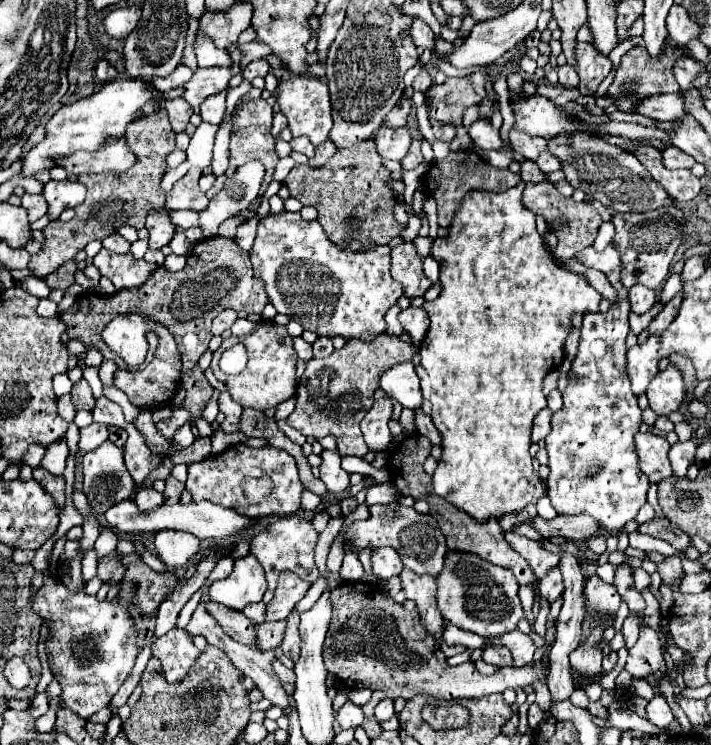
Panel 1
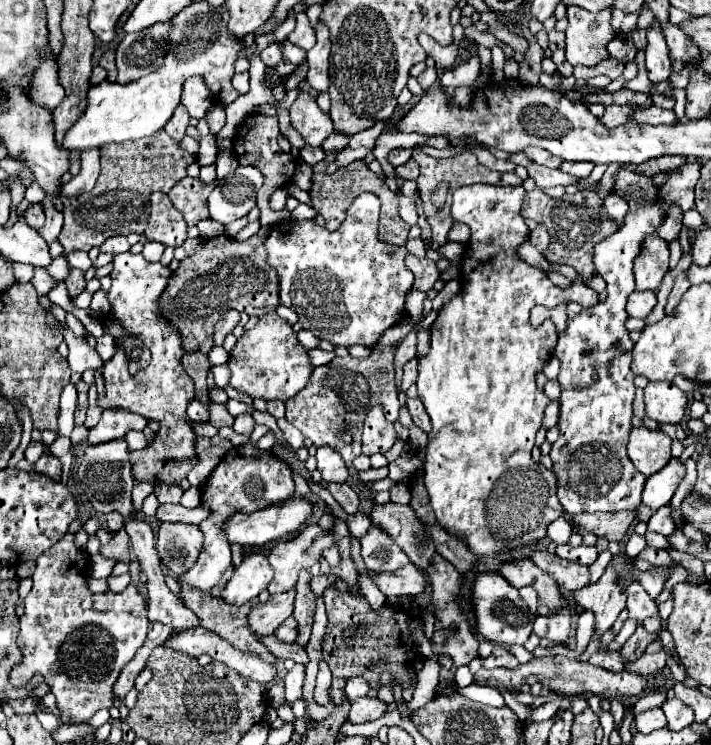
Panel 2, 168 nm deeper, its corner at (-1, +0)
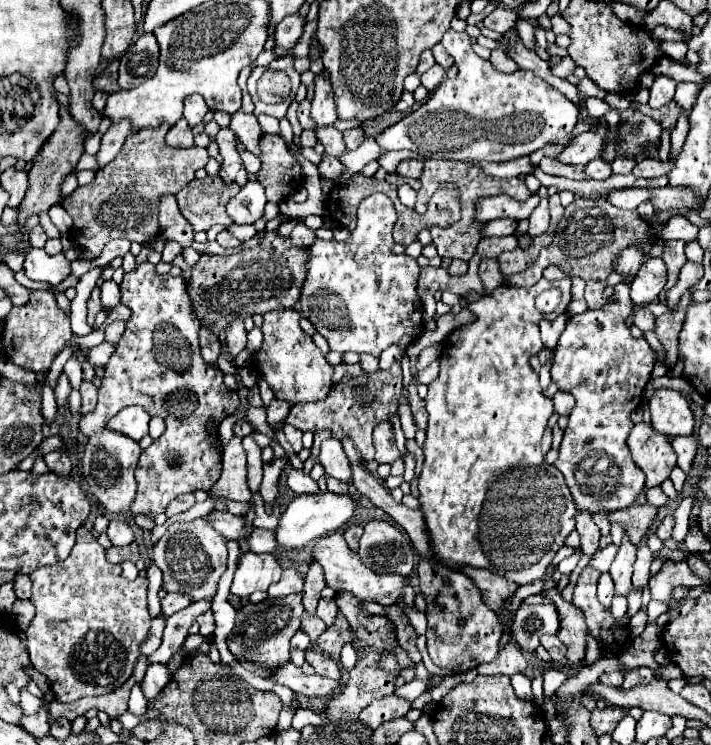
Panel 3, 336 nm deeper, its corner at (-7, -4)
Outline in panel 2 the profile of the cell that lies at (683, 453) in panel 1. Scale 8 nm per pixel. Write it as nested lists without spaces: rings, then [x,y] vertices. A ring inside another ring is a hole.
[[[672,458],[666,468],[662,468],[660,472],[656,472],[654,476],[650,476],[646,480],[644,492],[642,492],[642,502],[646,506],[650,506],[652,510],[658,510],[666,504],[670,504],[678,484],[684,480],[686,476],[686,468],[682,464],[680,458]]]

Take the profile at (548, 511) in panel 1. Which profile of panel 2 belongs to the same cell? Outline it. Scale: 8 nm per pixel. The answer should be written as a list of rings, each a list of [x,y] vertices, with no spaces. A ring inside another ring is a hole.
[[[560,516],[560,520],[554,520],[554,524],[550,524],[550,528],[548,528],[548,536],[556,544],[568,544],[570,534],[572,534],[572,530],[570,530],[566,516]]]

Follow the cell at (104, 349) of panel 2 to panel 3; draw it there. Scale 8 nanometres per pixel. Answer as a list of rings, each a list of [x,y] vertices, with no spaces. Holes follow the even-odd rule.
[[[114,320],[106,326],[106,340],[108,342],[118,342],[122,338],[122,332],[124,332],[124,320]]]

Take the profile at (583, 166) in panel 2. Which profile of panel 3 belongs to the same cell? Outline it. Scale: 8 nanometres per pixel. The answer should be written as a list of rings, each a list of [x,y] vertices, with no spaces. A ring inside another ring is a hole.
[[[604,158],[590,160],[590,164],[586,166],[586,176],[592,176],[592,178],[596,178],[596,180],[606,180],[608,176],[612,176],[610,164],[604,162]]]

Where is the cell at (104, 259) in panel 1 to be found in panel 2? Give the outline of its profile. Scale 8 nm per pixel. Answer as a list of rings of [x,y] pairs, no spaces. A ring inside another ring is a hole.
[[[116,254],[112,260],[112,288],[108,290],[108,298],[112,304],[112,314],[122,320],[124,328],[138,338],[144,340],[144,346],[152,352],[152,362],[148,368],[140,370],[136,376],[128,372],[128,358],[124,350],[116,350],[114,358],[104,364],[102,374],[106,382],[106,396],[100,398],[102,408],[130,406],[132,412],[160,422],[160,429],[155,433],[154,442],[144,452],[132,452],[132,474],[138,480],[146,482],[180,482],[186,478],[190,468],[194,466],[194,432],[190,428],[190,420],[186,416],[186,404],[194,398],[194,384],[190,376],[184,372],[180,358],[184,354],[180,346],[180,336],[164,318],[160,318],[158,298],[168,284],[170,270],[160,262],[146,262],[142,254]],[[192,460],[192,462],[184,462]]]

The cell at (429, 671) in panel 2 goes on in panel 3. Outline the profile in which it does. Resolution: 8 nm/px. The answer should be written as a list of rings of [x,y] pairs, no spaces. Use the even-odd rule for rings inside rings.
[[[432,560],[418,562],[418,586],[426,598],[426,644],[432,662],[448,672],[468,672],[484,662],[492,662],[500,652],[502,620],[482,602],[476,584],[462,572],[434,564]]]

